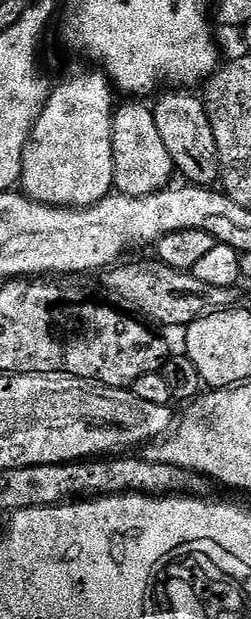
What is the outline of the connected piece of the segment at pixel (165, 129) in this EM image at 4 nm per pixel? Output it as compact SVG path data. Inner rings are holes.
M169 89L165 96L162 97L161 100L158 101L157 104L152 104L151 110L153 116L155 117L155 126L159 129L159 137L163 137L163 145L167 145L167 153L171 153L171 161L173 162L174 168L179 172L180 178L181 175L183 178L182 180L188 181L194 187L207 187L212 188L214 184L218 182L220 173L221 173L221 166L219 165L219 161L217 160L217 150L215 149L215 133L211 133L211 121L207 117L207 109L205 108L205 100L204 98L198 97L197 99L193 95L188 95L188 90L185 89Z

